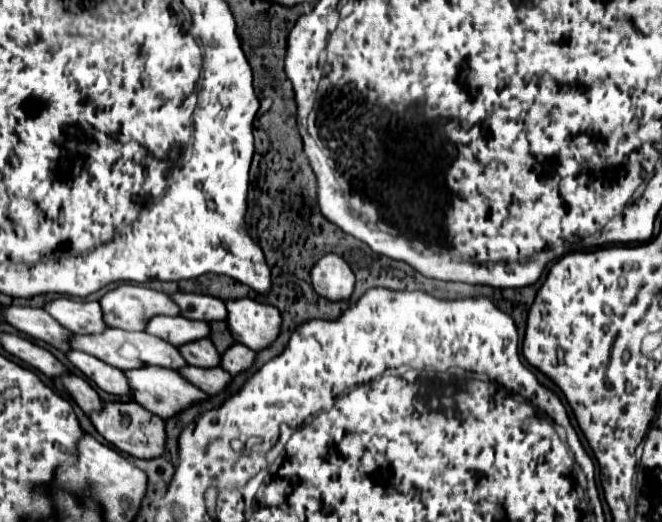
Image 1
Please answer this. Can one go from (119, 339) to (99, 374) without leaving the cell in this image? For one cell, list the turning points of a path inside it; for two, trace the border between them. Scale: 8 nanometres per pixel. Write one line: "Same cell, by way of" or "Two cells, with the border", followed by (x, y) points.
Two cells, with the border (71, 349), (91, 354), (107, 362), (110, 366), (115, 366), (123, 371)

